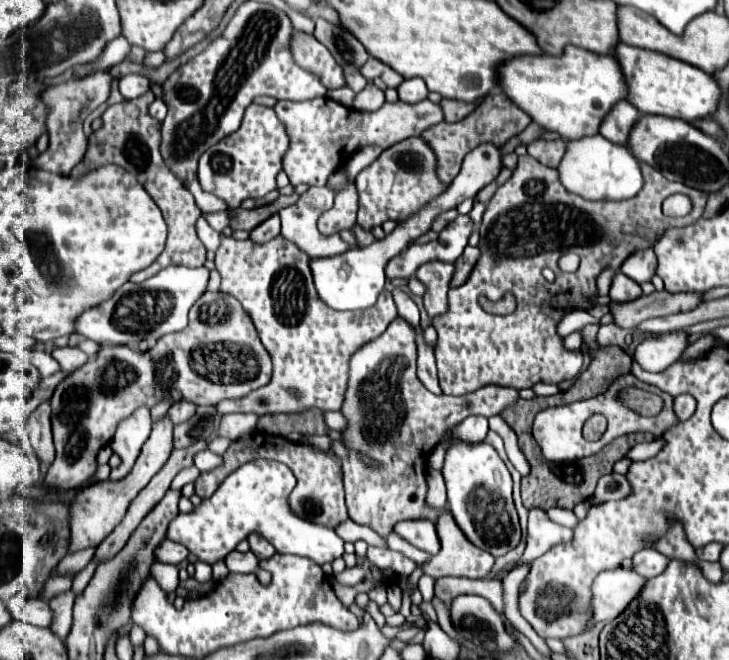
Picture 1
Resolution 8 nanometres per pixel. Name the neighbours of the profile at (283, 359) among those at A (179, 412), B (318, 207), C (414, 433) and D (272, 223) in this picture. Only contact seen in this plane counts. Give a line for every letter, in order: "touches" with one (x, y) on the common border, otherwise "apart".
A: apart
B: touches (296, 246)
C: touches (354, 353)
D: touches (265, 242)

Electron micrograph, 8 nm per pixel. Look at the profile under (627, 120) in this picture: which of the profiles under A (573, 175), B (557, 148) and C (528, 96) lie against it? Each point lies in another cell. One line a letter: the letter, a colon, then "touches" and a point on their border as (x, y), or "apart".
A: touches (611, 141)
B: apart
C: touches (609, 112)

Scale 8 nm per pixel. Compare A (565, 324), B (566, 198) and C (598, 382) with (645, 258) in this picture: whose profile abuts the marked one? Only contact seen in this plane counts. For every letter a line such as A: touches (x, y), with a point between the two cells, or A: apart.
A: apart
B: touches (633, 253)
C: apart

